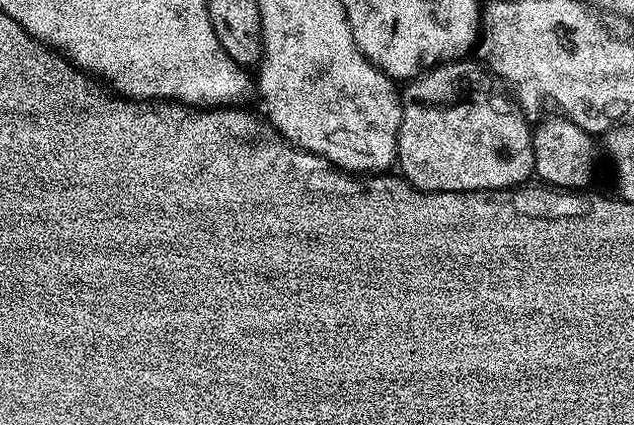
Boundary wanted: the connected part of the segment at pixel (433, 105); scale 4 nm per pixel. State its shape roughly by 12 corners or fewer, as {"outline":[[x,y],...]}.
{"outline":[[480,64],[401,93],[400,172],[424,193],[515,189],[531,125]]}

